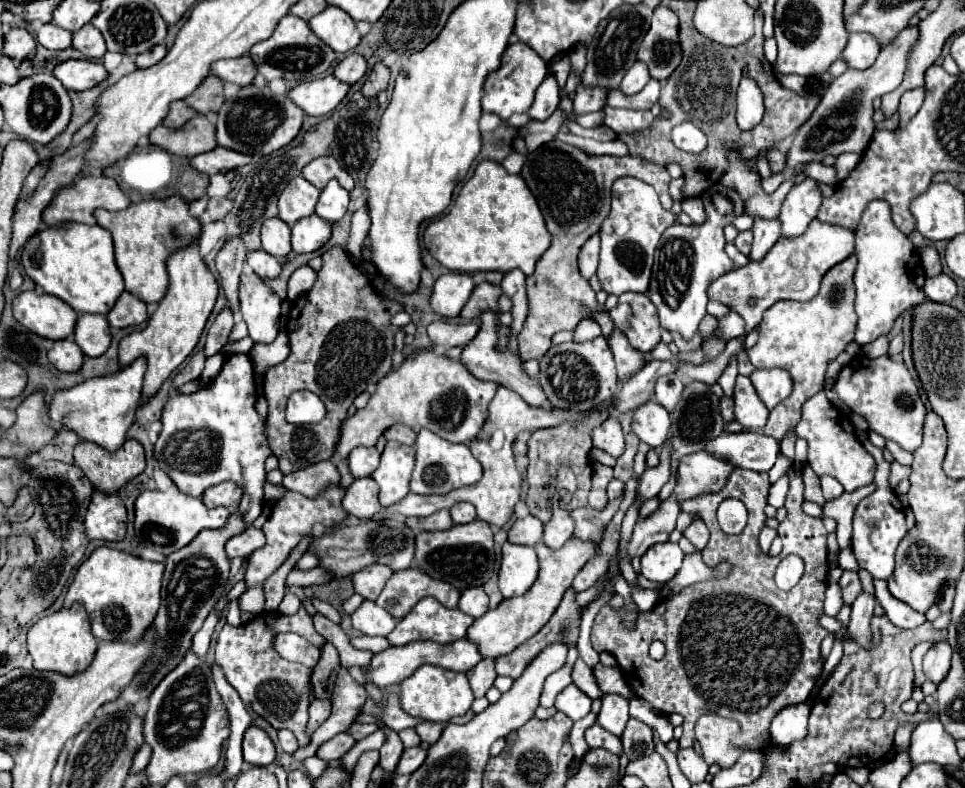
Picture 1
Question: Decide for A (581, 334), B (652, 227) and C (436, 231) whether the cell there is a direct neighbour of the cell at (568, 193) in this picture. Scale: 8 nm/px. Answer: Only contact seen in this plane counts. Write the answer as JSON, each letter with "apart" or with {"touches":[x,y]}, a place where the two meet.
{"A":{"touches":[580,321]},"B":{"touches":[642,181]},"C":{"touches":[543,220]}}

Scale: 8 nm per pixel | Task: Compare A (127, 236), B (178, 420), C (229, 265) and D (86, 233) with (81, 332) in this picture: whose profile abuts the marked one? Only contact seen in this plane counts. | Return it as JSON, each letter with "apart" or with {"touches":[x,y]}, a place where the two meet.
{"A":"apart","B":"apart","C":"apart","D":{"touches":[92,313]}}

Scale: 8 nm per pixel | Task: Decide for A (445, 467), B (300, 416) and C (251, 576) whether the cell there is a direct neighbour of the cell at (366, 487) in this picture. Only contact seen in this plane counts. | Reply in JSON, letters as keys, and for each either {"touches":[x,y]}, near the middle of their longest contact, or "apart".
{"A":"apart","B":"apart","C":{"touches":[342,506]}}

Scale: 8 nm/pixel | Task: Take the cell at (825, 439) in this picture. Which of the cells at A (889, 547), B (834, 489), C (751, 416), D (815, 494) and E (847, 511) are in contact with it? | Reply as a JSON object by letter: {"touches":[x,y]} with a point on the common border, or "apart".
{"A":{"touches":[874,461]},"B":{"touches":[834,479]},"C":"apart","D":{"touches":[813,470]},"E":{"touches":[858,488]}}

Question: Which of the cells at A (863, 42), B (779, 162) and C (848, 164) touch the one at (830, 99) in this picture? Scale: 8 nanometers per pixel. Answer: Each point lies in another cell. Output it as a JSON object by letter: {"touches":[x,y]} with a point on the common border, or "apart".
{"A":{"touches":[868,66]},"B":{"touches":[785,162]},"C":{"touches":[849,151]}}

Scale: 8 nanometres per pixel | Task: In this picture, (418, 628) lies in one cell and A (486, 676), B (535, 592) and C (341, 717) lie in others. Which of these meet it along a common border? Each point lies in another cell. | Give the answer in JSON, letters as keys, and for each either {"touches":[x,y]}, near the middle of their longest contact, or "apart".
{"A":"apart","B":{"touches":[468,628]},"C":"apart"}

